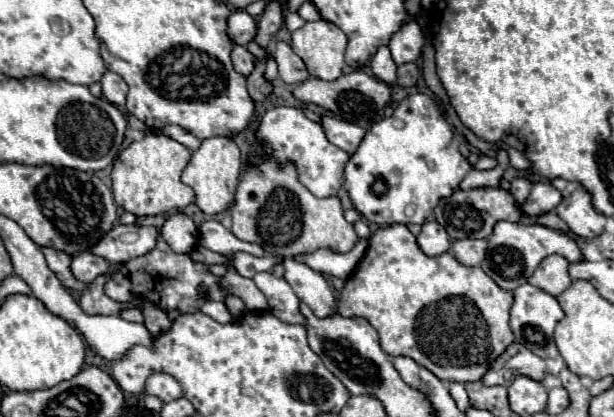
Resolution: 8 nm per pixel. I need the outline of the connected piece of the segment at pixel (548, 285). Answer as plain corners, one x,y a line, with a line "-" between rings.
549,255
549,257
545,257
539,263
535,273
527,281
531,285
535,285
537,289
557,297
559,293
563,293
571,285
571,277
567,273
567,265
569,265
569,261
565,257

